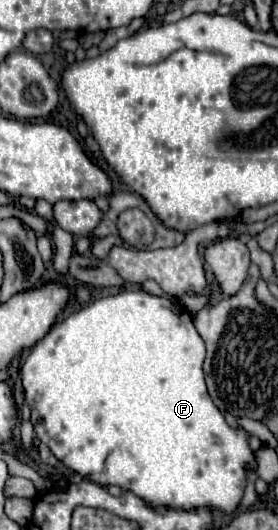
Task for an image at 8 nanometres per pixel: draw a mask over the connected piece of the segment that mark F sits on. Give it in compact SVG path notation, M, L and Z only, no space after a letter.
M125 288L117 294L97 298L93 302L89 302L83 310L69 314L65 320L57 322L49 330L49 334L31 348L25 364L21 366L21 382L23 382L23 390L25 390L25 402L31 408L31 422L33 422L35 434L41 438L41 442L45 442L51 448L51 452L57 456L57 460L61 464L65 464L69 470L83 474L85 480L93 480L101 486L117 484L123 490L135 492L143 500L151 502L153 506L173 506L173 508L211 506L213 510L231 512L231 510L235 510L235 506L239 504L239 500L243 496L245 468L255 466L255 456L247 444L249 436L243 430L235 432L225 422L225 418L217 410L217 406L211 402L207 388L205 388L203 370L201 370L201 364L205 358L203 340L191 322L191 312L187 312L185 308L183 308L183 312L177 312L175 306L177 306L177 302L169 300L167 296L153 296L153 294L143 292L143 290Z

